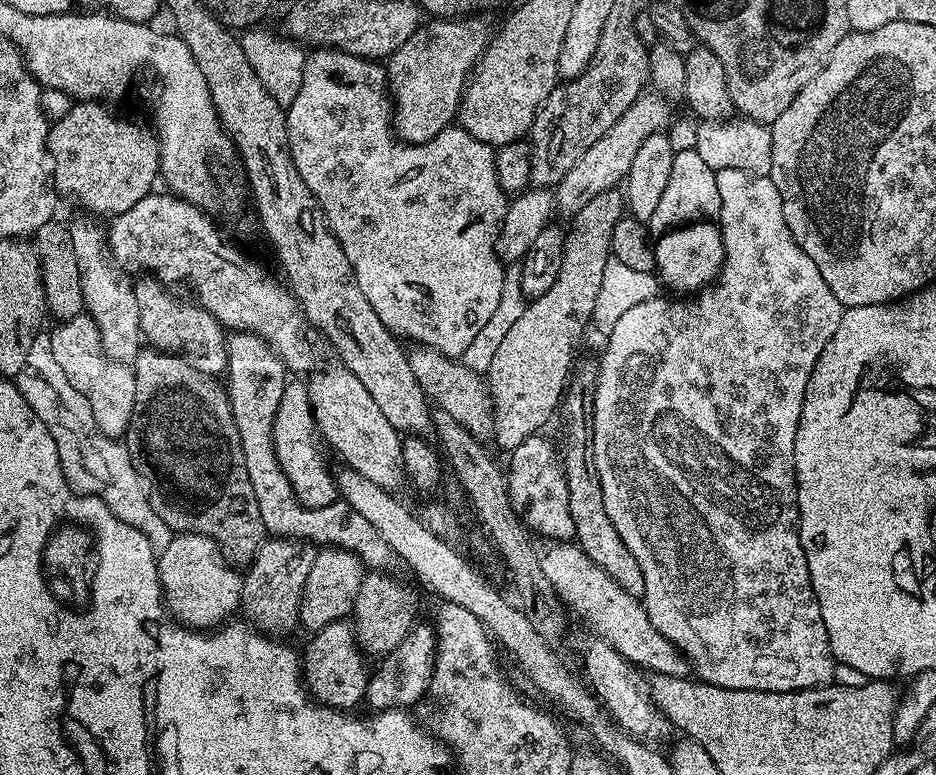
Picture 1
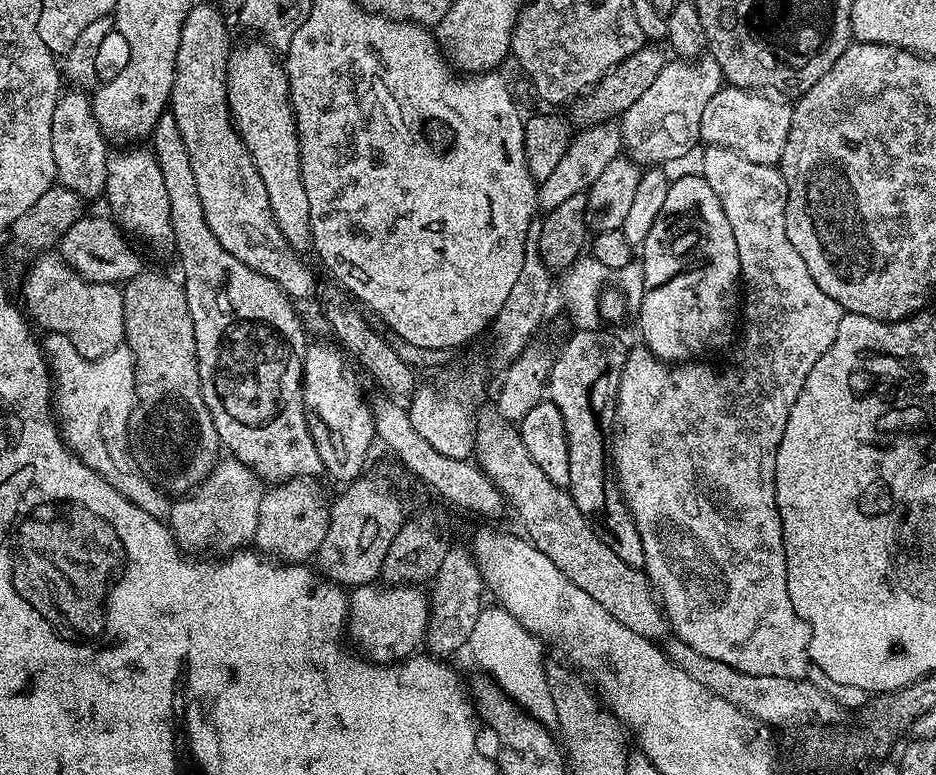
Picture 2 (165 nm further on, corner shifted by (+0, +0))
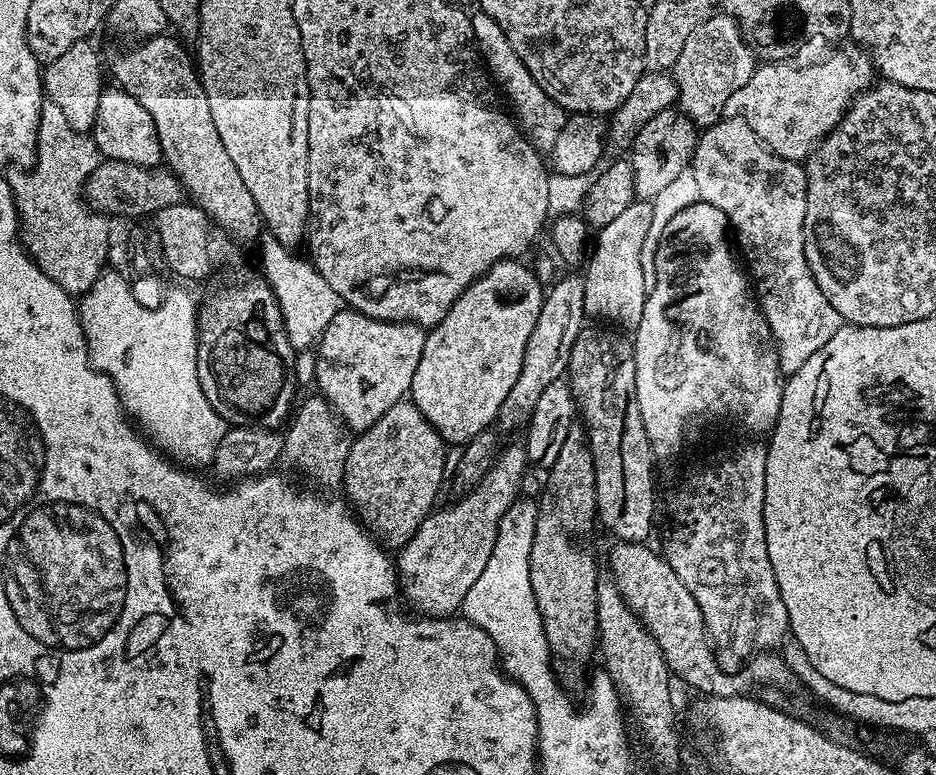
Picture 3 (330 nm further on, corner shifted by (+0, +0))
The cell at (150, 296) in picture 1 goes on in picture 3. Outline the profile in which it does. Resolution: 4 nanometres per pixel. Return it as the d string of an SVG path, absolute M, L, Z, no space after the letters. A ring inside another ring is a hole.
M108 86L101 91L98 114L94 118L90 135L105 160L130 162L143 168L154 168L161 163L158 130L154 130L154 118L150 118L150 113L139 104L138 98L130 98L130 94L126 94L119 86Z

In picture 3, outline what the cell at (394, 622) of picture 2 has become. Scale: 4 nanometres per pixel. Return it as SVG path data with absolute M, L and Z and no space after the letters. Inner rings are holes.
M523 443L512 444L509 448L506 448L506 446L501 447L498 455L495 457L495 464L489 472L485 474L485 477L482 478L477 485L474 485L467 494L462 495L464 497L462 497L457 504L452 504L449 508L442 509L441 512L439 512L439 510L431 511L422 524L418 526L417 532L412 538L410 538L408 544L405 544L404 547L399 549L398 554L400 554L400 557L397 555L394 563L396 565L399 583L402 585L402 596L407 603L409 600L409 602L417 608L417 613L419 613L420 616L438 616L441 618L448 618L453 614L459 613L461 609L463 609L464 599L470 590L470 586L474 586L474 582L478 582L478 578L482 575L482 570L486 570L486 566L490 562L490 554L494 554L494 542L498 538L502 525L505 523L504 515L511 510L512 503L515 502L516 495L520 492L520 483L524 480L524 471L529 471L529 468L528 450Z

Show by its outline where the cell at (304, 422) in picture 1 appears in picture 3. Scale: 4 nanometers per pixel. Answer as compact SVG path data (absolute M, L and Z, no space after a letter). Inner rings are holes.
M341 310L334 314L314 348L314 384L320 387L317 388L319 395L335 408L349 430L356 434L364 432L390 406L411 393L425 335L425 329L418 324L375 320L355 310Z

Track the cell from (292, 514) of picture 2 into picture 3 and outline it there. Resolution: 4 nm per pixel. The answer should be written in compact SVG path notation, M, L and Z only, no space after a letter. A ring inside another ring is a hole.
M313 394L309 400L304 400L301 404L299 401L287 428L288 432L283 433L283 463L293 464L298 471L305 472L310 479L317 480L320 484L339 485L343 471L346 470L346 460L350 454L352 440L350 430L344 425L335 408L323 396Z

